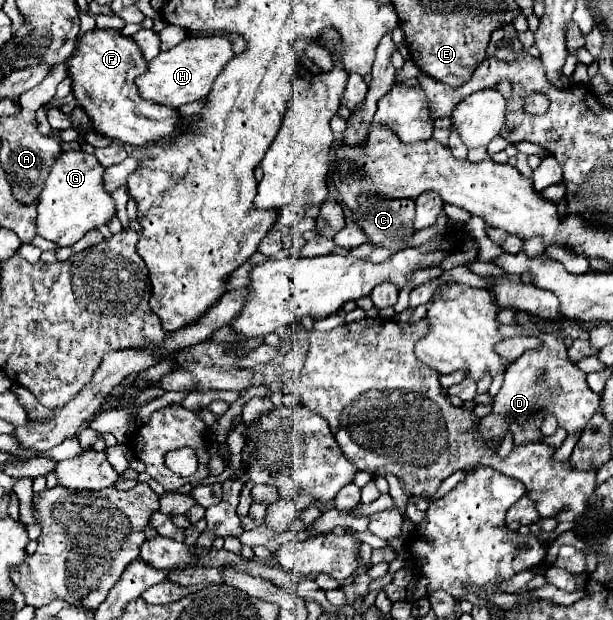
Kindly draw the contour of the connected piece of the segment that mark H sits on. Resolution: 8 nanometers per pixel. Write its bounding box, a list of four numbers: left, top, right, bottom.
[136,37,232,107]

